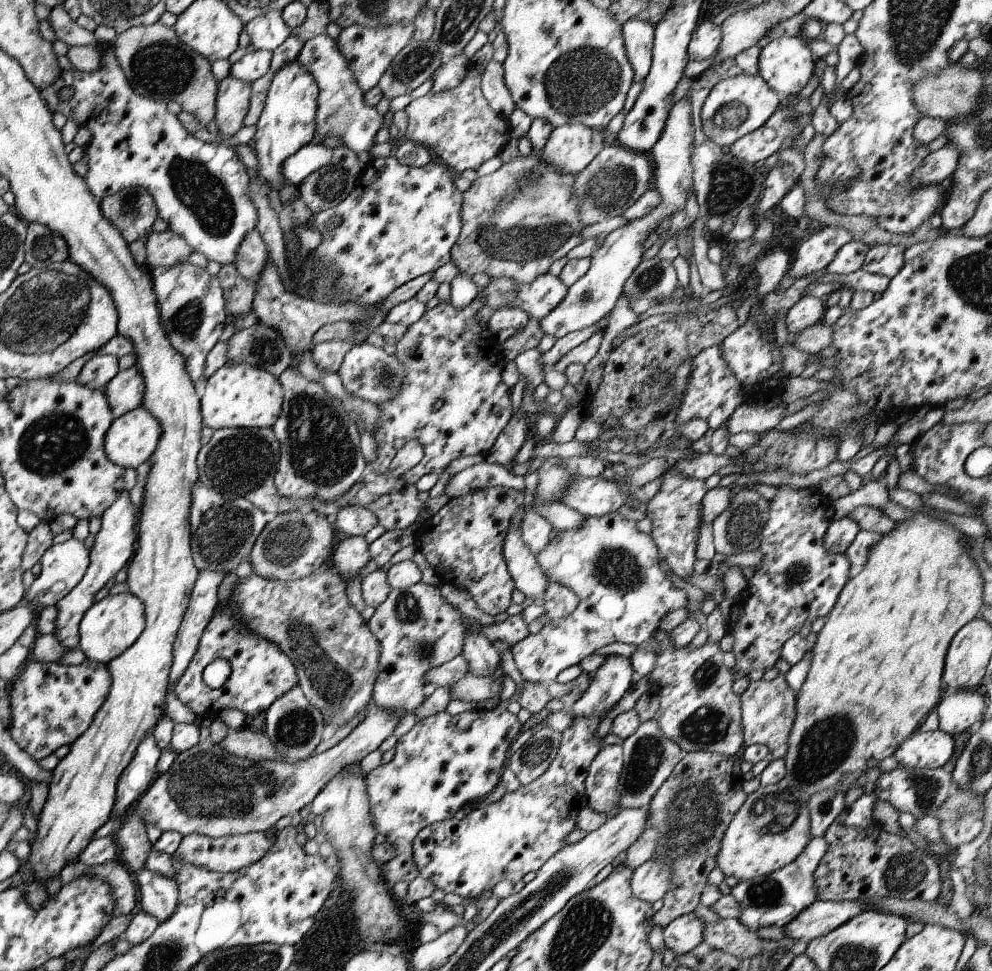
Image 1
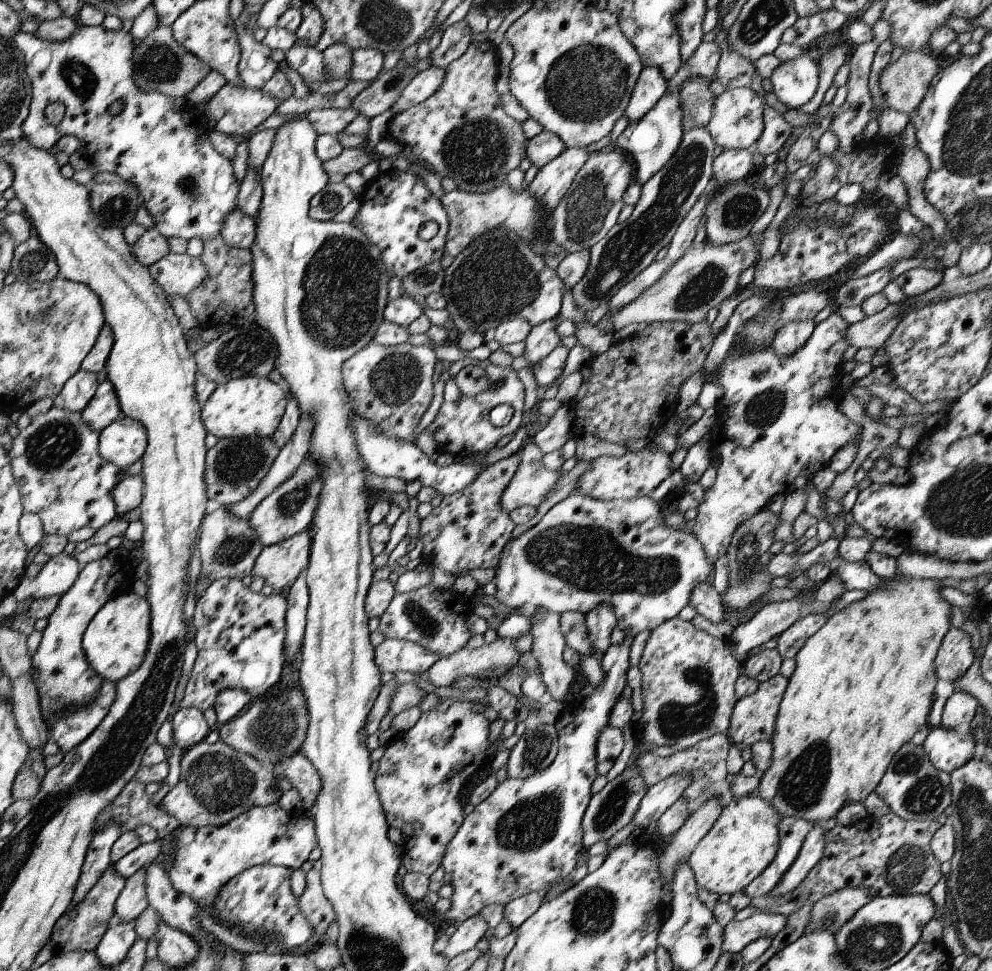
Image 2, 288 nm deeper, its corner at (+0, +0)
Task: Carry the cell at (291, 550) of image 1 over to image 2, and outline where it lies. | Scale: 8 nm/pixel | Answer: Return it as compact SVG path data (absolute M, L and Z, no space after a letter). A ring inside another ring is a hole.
M307 530L283 540L281 544L263 548L251 570L253 580L263 578L263 584L271 586L273 592L285 594L293 580L307 570L309 548L311 534Z

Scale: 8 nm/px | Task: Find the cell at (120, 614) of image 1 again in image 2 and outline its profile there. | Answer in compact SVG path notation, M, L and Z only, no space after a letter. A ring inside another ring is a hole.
M125 592L121 596L111 598L97 614L93 620L87 624L83 632L83 656L87 658L89 666L101 676L101 680L109 682L119 682L125 676L137 672L141 666L147 646L149 646L149 636L151 634L151 606L145 598L135 596L133 592Z

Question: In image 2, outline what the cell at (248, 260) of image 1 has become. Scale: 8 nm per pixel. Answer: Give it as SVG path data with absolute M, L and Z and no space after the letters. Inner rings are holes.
M235 208L233 212L229 212L227 220L223 220L221 236L227 246L239 248L239 250L249 250L251 242L255 238L255 220L249 218L243 210Z

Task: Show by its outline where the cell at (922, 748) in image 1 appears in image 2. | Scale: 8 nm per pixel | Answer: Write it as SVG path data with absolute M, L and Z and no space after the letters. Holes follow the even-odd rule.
M933 728L925 742L923 750L933 768L953 774L961 766L965 766L973 758L973 736L965 730L947 730L947 728Z

